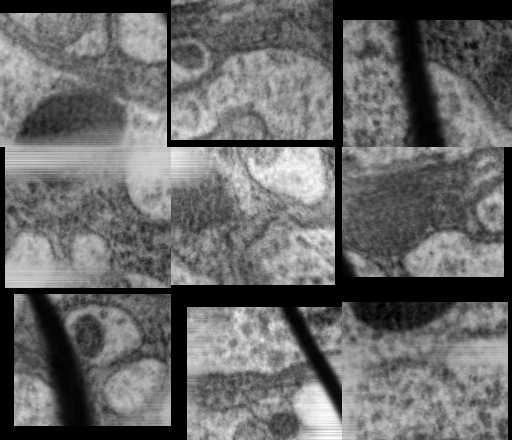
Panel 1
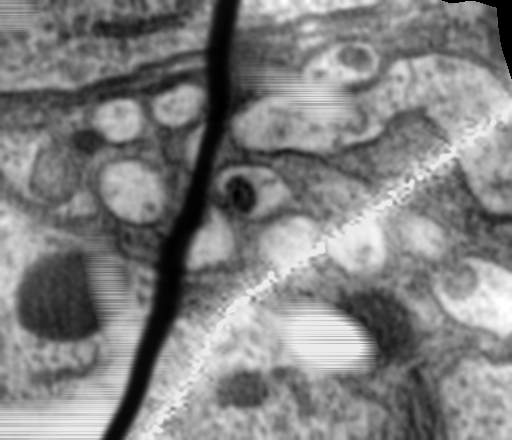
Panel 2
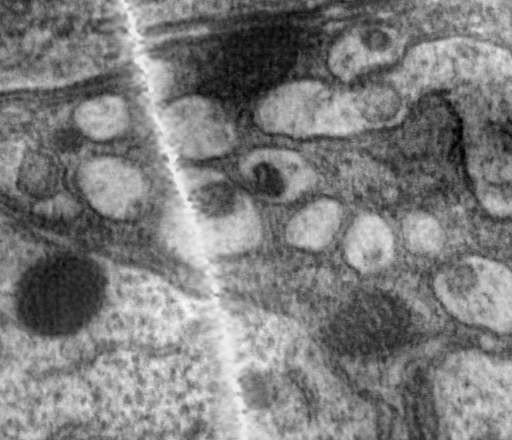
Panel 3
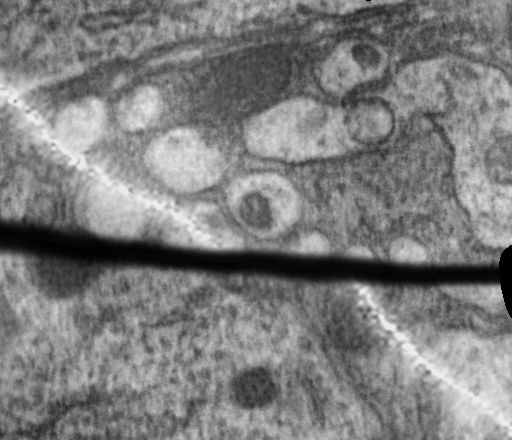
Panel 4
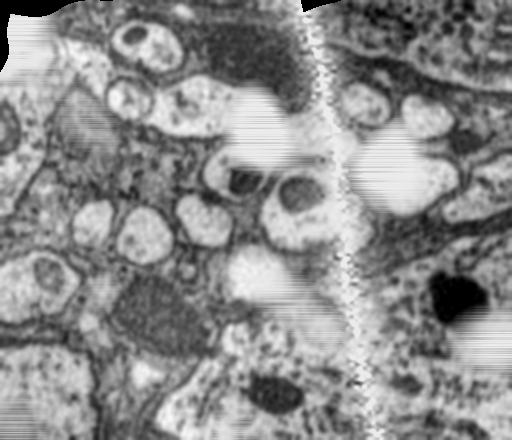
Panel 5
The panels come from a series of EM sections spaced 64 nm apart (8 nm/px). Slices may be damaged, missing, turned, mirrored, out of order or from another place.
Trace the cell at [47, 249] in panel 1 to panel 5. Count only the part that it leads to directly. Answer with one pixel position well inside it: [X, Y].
[145, 239]

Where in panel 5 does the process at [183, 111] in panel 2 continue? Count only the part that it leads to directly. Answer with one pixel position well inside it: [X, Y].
[365, 102]

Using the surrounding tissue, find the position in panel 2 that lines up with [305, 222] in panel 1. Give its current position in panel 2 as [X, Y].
[497, 358]

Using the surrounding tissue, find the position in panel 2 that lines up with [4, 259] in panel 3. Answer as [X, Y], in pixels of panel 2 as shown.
[12, 260]

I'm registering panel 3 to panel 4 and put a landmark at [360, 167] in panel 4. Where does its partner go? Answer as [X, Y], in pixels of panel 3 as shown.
[367, 143]

